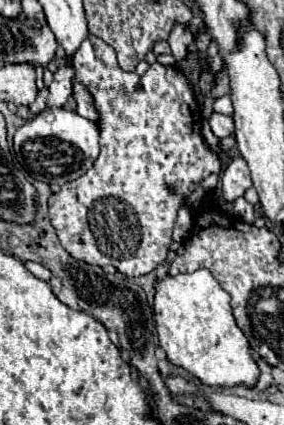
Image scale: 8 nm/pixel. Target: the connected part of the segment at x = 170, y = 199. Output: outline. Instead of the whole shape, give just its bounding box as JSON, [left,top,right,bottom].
[48,35,220,277]

